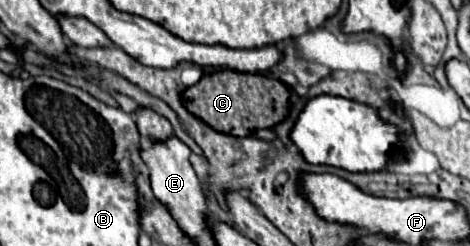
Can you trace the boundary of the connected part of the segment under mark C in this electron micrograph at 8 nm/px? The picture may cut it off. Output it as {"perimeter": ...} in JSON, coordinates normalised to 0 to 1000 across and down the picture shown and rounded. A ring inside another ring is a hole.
{"perimeter":[[[466,285],[432,309],[428,333],[389,374],[389,423],[406,463],[440,496],[449,520],[491,553],[534,553],[555,520],[585,520],[615,463],[615,358],[577,309],[517,301],[500,285]]]}

